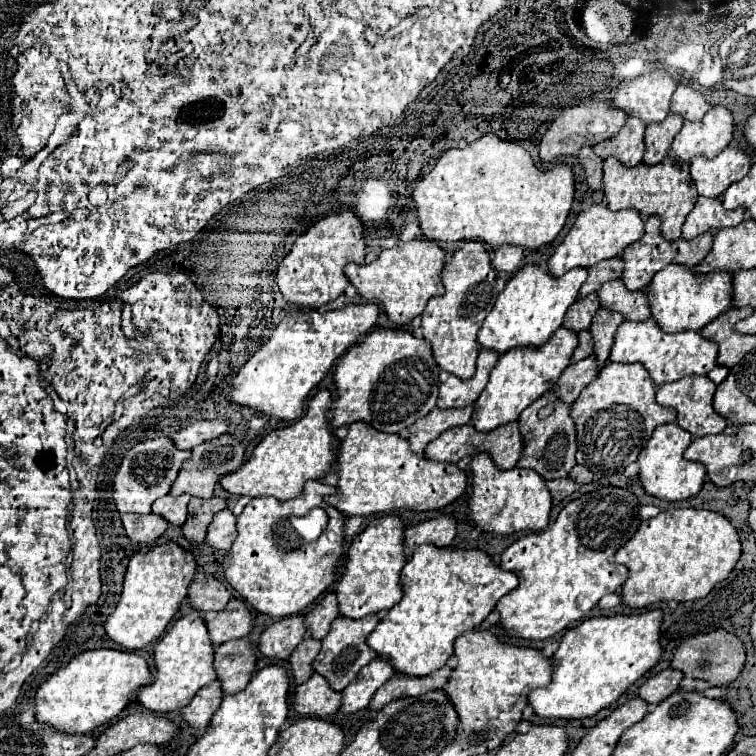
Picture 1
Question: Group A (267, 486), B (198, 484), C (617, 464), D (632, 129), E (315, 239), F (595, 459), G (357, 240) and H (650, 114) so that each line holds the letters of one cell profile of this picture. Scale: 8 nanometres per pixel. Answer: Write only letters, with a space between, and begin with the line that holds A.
A
B
C F
D
E G
H

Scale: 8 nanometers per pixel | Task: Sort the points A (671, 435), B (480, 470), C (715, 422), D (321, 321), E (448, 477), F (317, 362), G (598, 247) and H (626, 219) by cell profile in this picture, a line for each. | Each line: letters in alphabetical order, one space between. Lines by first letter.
A
B
C
D F
E
G H

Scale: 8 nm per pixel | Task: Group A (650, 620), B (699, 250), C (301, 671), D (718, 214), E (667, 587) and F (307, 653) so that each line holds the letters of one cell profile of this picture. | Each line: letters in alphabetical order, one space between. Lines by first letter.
A
B
C F
D
E

